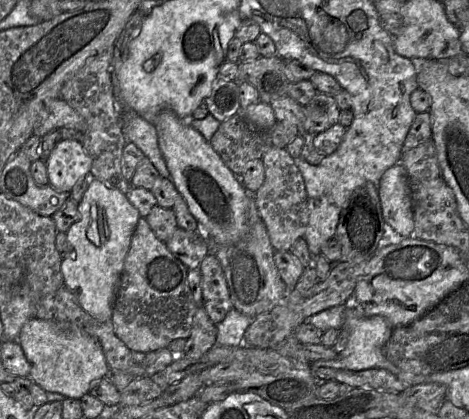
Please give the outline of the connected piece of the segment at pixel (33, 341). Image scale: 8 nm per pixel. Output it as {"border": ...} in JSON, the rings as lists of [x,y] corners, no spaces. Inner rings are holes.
{"border":[[[33,318],[24,324],[17,342],[31,365],[30,379],[46,392],[59,393],[65,398],[80,399],[109,370],[99,342],[70,324]]]}

